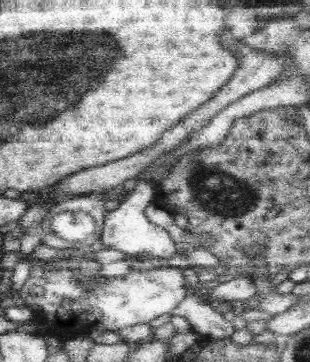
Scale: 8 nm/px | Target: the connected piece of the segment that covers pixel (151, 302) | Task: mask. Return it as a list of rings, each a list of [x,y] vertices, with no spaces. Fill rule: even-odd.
[[[83,258],[52,260],[49,263],[54,266],[44,268],[44,266],[35,266],[33,262],[30,264],[31,272],[19,291],[19,298],[22,298],[26,308],[32,310],[40,324],[44,326],[42,334],[52,336],[62,344],[68,340],[84,339],[92,330],[106,329],[120,334],[122,328],[148,324],[153,318],[169,313],[173,308],[176,308],[188,294],[188,290],[186,290],[188,282],[186,282],[180,268],[146,269],[146,272],[140,272],[142,280],[136,282],[136,280],[132,280],[130,274],[126,277],[102,278],[100,275],[102,266],[90,258],[88,260]]]

